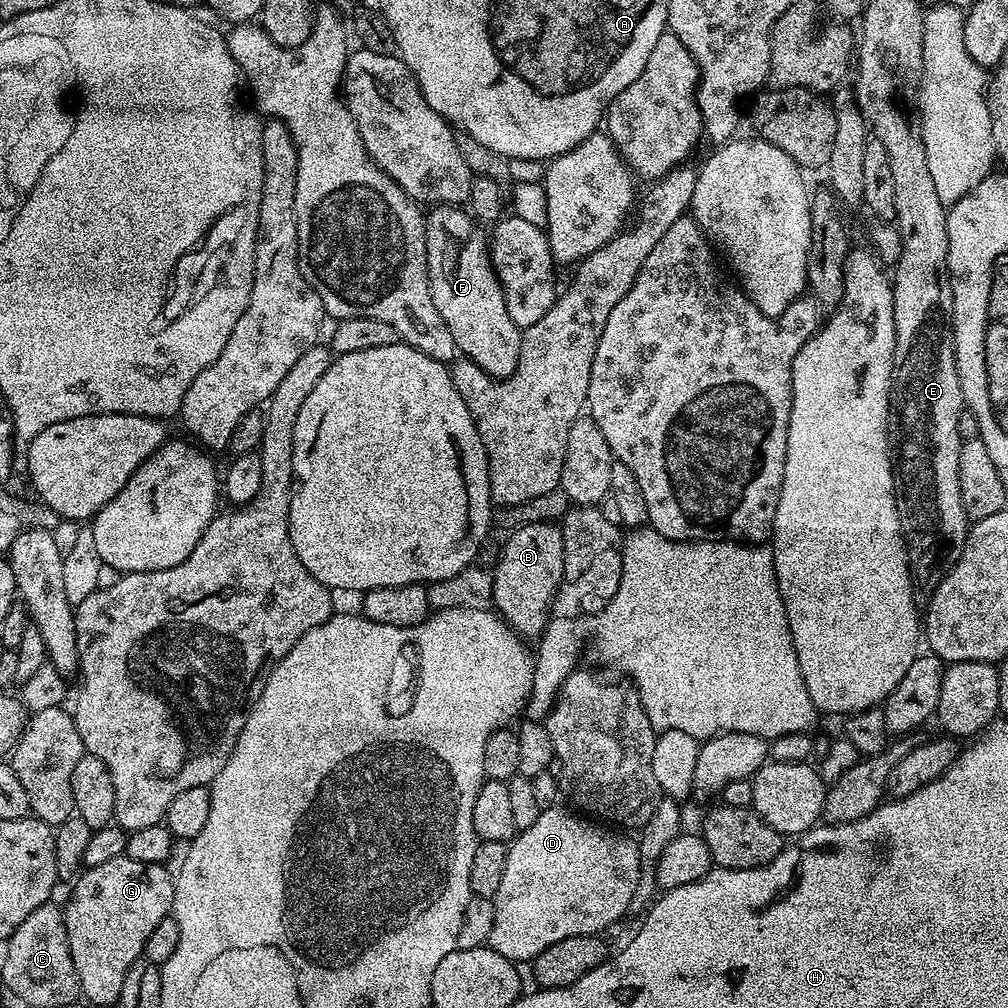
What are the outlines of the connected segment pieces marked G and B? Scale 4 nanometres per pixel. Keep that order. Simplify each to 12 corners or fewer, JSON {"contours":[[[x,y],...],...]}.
{"contours":[[[164,864],[85,867],[63,909],[83,999],[115,1005],[172,911]],[[555,523],[513,528],[492,608],[521,638],[544,635],[565,583]]]}

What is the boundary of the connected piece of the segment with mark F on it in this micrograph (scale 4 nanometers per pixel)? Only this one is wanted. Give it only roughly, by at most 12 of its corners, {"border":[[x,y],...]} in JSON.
{"border":[[463,207],[424,225],[430,294],[457,353],[514,374],[522,329]]}

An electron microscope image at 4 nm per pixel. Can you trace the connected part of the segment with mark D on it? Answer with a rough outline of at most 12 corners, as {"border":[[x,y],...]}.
{"border":[[561,806],[508,844],[487,947],[531,962],[632,908],[640,845]]}

